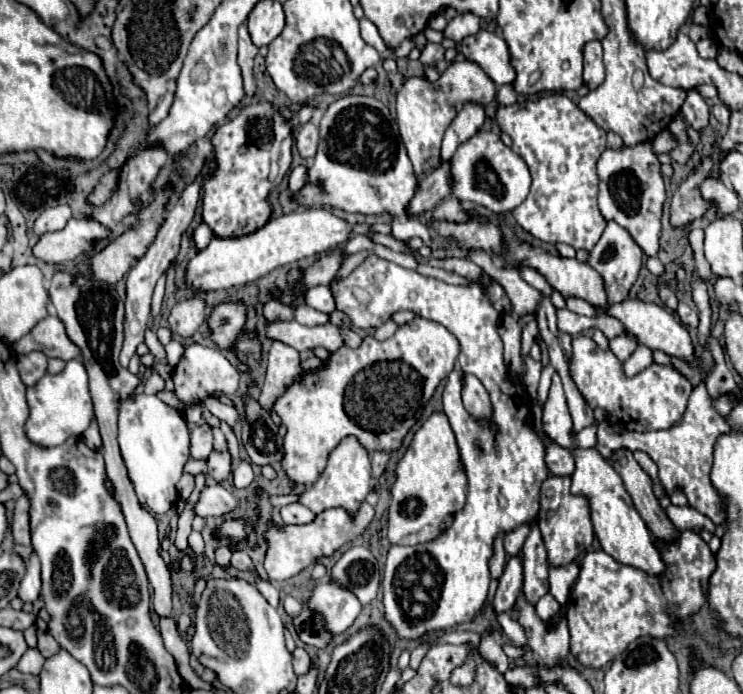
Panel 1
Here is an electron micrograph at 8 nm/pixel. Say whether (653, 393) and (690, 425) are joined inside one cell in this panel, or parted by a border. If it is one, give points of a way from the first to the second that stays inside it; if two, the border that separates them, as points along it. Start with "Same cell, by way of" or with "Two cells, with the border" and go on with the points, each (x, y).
Two cells, with the border (639, 433), (661, 431), (678, 425), (682, 420), (682, 415), (686, 412), (688, 399), (692, 394), (693, 388)

